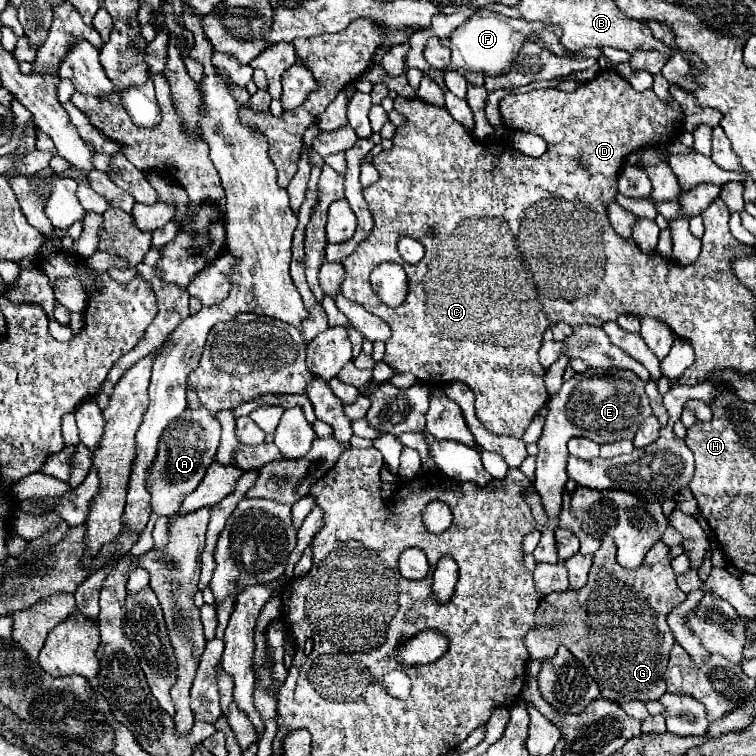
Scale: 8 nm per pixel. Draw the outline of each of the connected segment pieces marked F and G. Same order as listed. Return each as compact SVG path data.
M476 13L470 19L466 19L444 43L452 51L452 69L464 69L472 73L498 77L506 75L512 69L512 63L520 55L524 43L544 27L539 21L510 19L494 13Z
M610 537L602 539L602 547L594 553L594 563L588 575L588 583L578 591L562 591L546 595L536 611L536 623L540 629L530 631L524 637L524 645L532 659L552 657L558 645L564 645L592 675L600 687L600 695L606 701L658 701L666 693L666 663L674 645L672 631L666 623L666 615L678 607L686 595L676 585L676 573L670 565L670 547L658 541L646 555L646 561L638 569L624 569L616 561L616 545Z

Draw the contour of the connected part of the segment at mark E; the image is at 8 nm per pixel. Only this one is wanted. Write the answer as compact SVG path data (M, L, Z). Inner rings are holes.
M586 369L584 373L576 373L570 381L566 381L562 385L562 389L556 395L552 395L548 399L548 417L544 423L544 431L538 439L538 459L536 459L536 479L534 479L534 489L538 491L538 495L542 499L542 505L544 505L546 515L548 515L548 523L542 531L542 539L540 539L538 547L532 553L536 563L558 563L560 561L558 551L556 551L554 531L558 527L558 515L562 509L562 493L564 493L564 487L568 481L568 475L566 475L566 443L572 437L590 437L600 445L602 443L614 443L620 439L634 439L636 429L648 419L650 413L652 413L652 409L650 409L648 395L644 393L644 381L636 373L626 371L626 369ZM600 375L616 375L616 387L602 383L598 379Z

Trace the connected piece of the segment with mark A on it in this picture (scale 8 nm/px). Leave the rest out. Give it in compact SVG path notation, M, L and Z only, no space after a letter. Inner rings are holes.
M188 407L182 415L172 419L160 437L156 463L148 479L148 491L152 495L152 509L158 515L174 515L188 493L192 493L204 479L210 463L216 457L220 443L220 421L204 407Z

